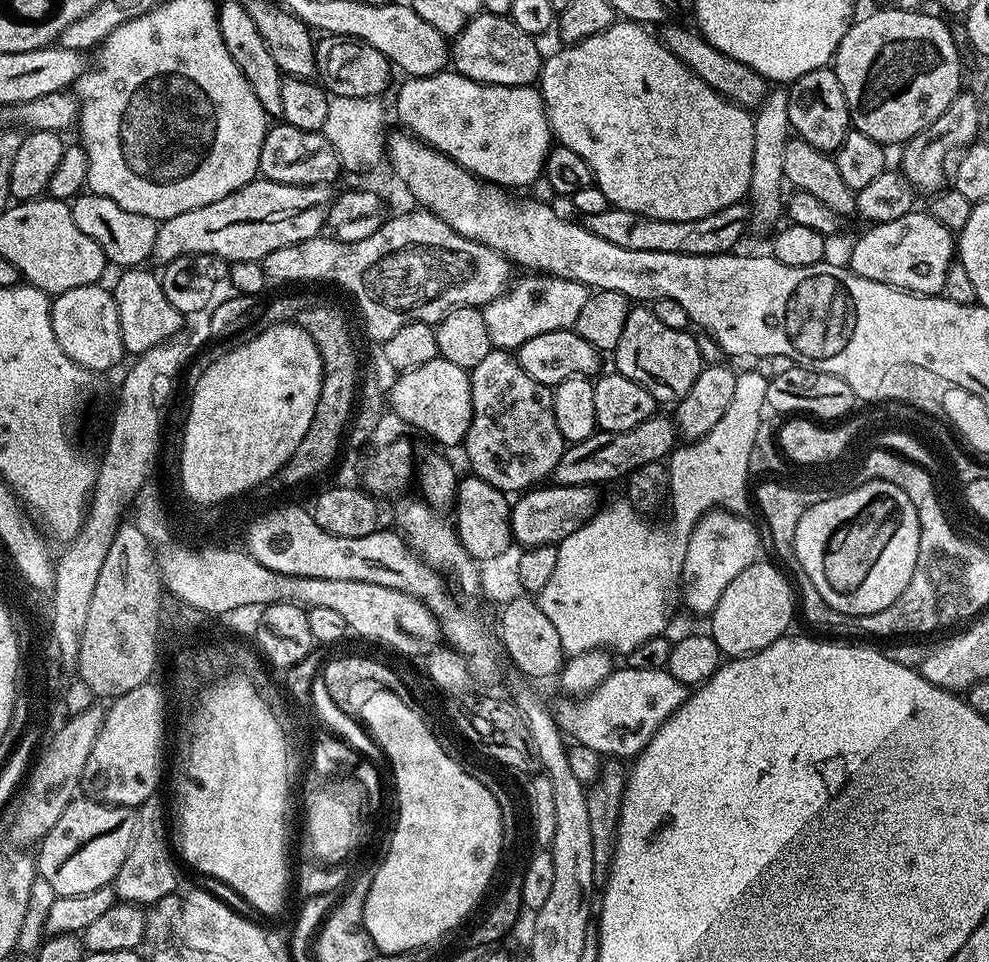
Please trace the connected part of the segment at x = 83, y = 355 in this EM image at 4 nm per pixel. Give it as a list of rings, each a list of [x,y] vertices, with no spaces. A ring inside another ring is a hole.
[[[103,283],[74,286],[74,290],[55,293],[50,322],[58,346],[78,366],[93,374],[108,372],[126,356],[122,342],[122,322],[118,320],[118,302]]]

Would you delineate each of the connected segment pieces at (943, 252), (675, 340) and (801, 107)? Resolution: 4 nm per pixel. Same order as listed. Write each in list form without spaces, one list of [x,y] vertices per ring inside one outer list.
[[[913,210],[894,222],[872,224],[852,244],[850,267],[862,278],[919,292],[921,296],[943,293],[946,274],[954,263],[958,244],[954,232],[931,215],[928,210]]]
[[[629,307],[626,326],[614,353],[615,371],[638,382],[638,386],[645,388],[661,405],[675,405],[690,394],[690,386],[694,386],[698,374],[706,367],[705,358],[700,353],[701,341],[695,340],[690,333],[665,326],[653,314],[651,307]]]
[[[831,67],[810,70],[810,74],[802,74],[802,78],[791,81],[787,94],[791,131],[799,139],[810,142],[810,146],[835,154],[852,128],[852,115],[848,109],[846,94],[835,71]]]

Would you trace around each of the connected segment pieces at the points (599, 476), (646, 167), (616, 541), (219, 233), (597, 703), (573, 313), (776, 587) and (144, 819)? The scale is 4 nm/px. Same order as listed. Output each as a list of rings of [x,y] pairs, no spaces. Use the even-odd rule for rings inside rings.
[[[657,414],[646,418],[646,422],[634,426],[634,430],[597,430],[590,438],[565,447],[562,458],[558,458],[558,466],[554,466],[551,479],[562,486],[601,486],[600,484],[608,484],[611,480],[623,481],[634,470],[638,470],[638,466],[661,463],[677,444],[676,421],[671,415]]]
[[[623,18],[617,19],[602,34],[594,34],[577,44],[560,46],[552,57],[543,61],[538,91],[544,100],[544,107],[548,113],[548,125],[552,128],[555,143],[561,148],[574,150],[581,158],[586,158],[586,166],[590,166],[592,178],[596,187],[606,194],[609,205],[613,208],[630,210],[639,216],[649,216],[655,220],[673,220],[674,222],[690,222],[694,218],[706,218],[718,210],[726,210],[726,206],[741,203],[749,195],[748,187],[754,166],[754,122],[753,113],[747,107],[727,100],[718,94],[694,70],[690,70],[664,45],[659,35],[651,36],[645,25]]]
[[[749,370],[749,372],[744,373],[741,371],[736,377],[734,398],[730,398],[730,406],[726,406],[726,414],[722,418],[722,422],[718,422],[718,426],[714,426],[714,430],[710,430],[710,434],[706,434],[702,439],[685,443],[683,445],[685,448],[683,446],[677,447],[671,453],[666,467],[669,474],[667,495],[670,497],[670,500],[672,496],[672,513],[669,514],[668,521],[665,524],[647,524],[639,516],[641,513],[638,511],[637,505],[627,498],[621,498],[621,500],[610,501],[605,508],[603,505],[595,516],[591,516],[581,528],[574,530],[574,534],[567,536],[558,545],[558,563],[554,566],[554,575],[551,576],[550,582],[546,582],[546,586],[542,586],[542,590],[538,593],[538,603],[542,614],[546,614],[546,618],[550,618],[550,623],[554,625],[554,630],[558,630],[558,638],[562,638],[562,646],[568,656],[581,656],[583,652],[595,652],[597,650],[607,650],[612,654],[617,654],[616,652],[627,654],[633,652],[638,646],[642,646],[642,642],[661,635],[665,631],[664,627],[668,624],[668,603],[671,602],[672,596],[674,600],[674,589],[677,587],[680,579],[682,562],[686,558],[686,546],[690,542],[690,534],[694,530],[696,523],[704,517],[705,512],[727,510],[739,513],[741,510],[744,510],[740,508],[750,504],[750,498],[746,494],[746,474],[751,466],[750,450],[754,447],[761,407],[763,403],[768,402],[769,387],[770,381],[755,370]]]
[[[257,178],[246,186],[234,190],[210,206],[198,206],[198,210],[186,210],[186,214],[174,214],[174,218],[163,221],[154,242],[153,257],[167,262],[186,254],[206,254],[219,256],[221,260],[258,260],[263,261],[274,250],[282,246],[297,244],[321,235],[328,224],[328,207],[334,199],[331,187],[323,184],[279,184],[273,180]]]
[[[617,667],[586,696],[555,705],[554,715],[560,731],[575,743],[590,746],[601,758],[635,758],[654,738],[654,734],[688,699],[689,689],[663,668],[634,670]]]
[[[524,274],[518,280],[497,300],[483,305],[486,330],[490,330],[493,349],[515,350],[522,346],[522,342],[530,342],[530,338],[538,334],[550,334],[550,330],[575,329],[578,313],[582,306],[586,306],[590,295],[585,284],[547,274]]]
[[[761,558],[746,566],[746,570],[726,586],[718,606],[714,606],[710,634],[725,657],[749,656],[770,646],[791,629],[788,627],[792,624],[792,615],[797,615],[798,600],[793,585],[766,560]]]
[[[159,795],[151,796],[137,809],[137,824],[134,842],[126,854],[126,862],[122,862],[122,870],[118,870],[114,881],[117,897],[125,904],[139,904],[141,906],[155,906],[162,898],[177,891],[176,868],[172,865],[172,856],[168,853],[166,840],[166,814],[164,804]]]

